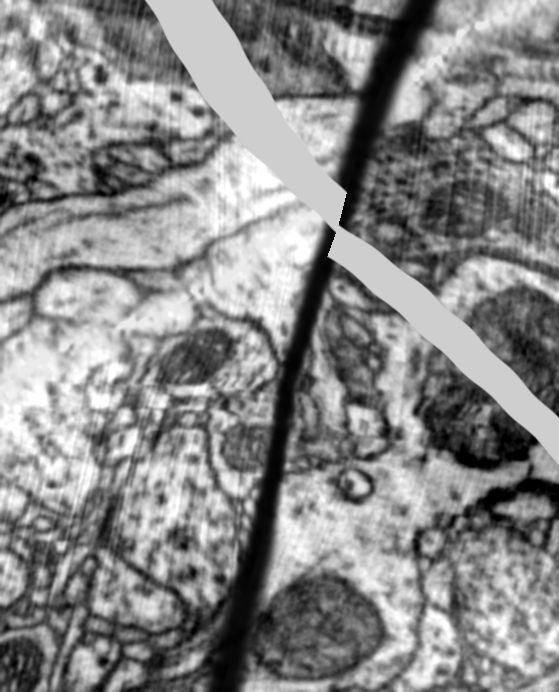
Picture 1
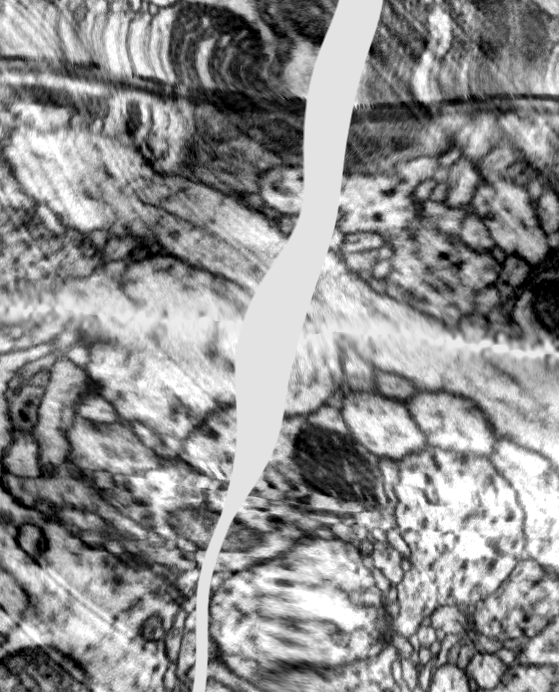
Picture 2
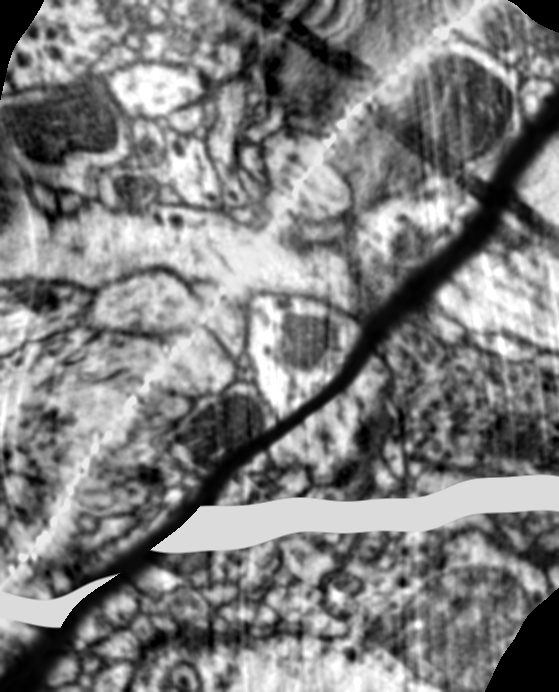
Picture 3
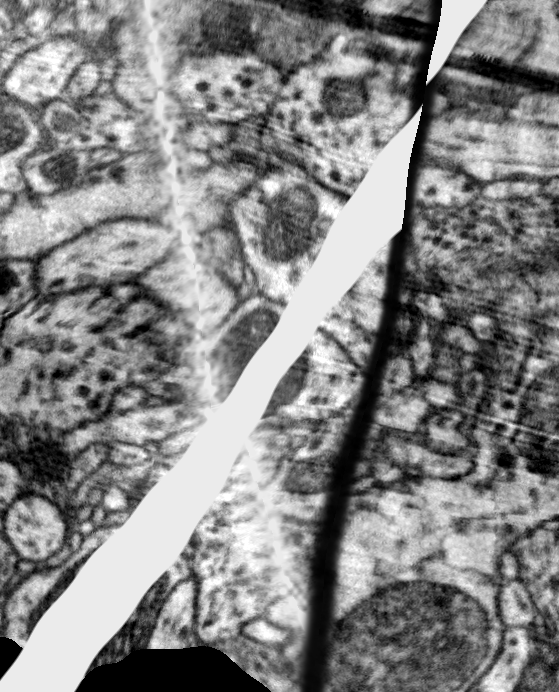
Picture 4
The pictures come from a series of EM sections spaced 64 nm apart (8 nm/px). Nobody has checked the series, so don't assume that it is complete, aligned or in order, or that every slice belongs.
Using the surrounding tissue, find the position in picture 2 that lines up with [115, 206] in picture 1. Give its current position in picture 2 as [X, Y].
[371, 305]

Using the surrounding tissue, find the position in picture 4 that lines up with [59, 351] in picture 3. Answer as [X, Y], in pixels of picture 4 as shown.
[42, 314]

